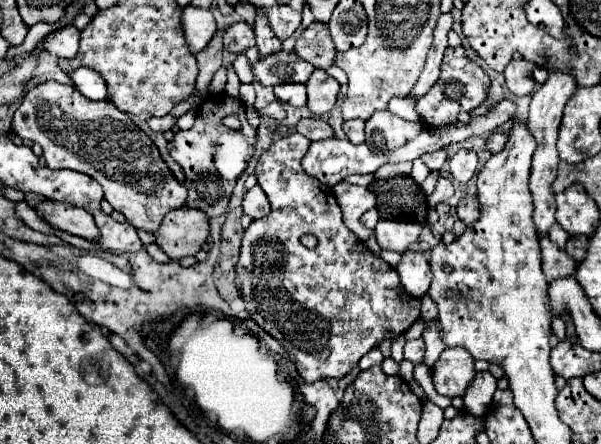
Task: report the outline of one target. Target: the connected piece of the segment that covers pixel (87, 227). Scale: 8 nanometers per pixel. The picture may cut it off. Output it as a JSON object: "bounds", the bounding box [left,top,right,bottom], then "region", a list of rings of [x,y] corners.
{"bounds":[37,202,99,242],"region":[[[41,202],[37,204],[37,210],[47,218],[47,222],[63,232],[69,232],[73,236],[81,236],[91,242],[99,242],[99,228],[95,226],[95,220],[89,212],[77,206],[61,204],[61,202]]]}

